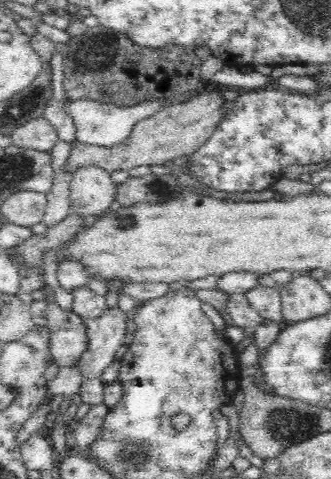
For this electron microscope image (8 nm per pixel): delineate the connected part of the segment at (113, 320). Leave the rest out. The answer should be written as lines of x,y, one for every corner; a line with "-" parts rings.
106,306
99,315
83,319
88,345
84,354
81,356
81,360
77,364
82,367
84,378
101,376
103,370
107,368
107,366
110,366
114,361
116,352
120,350
120,346
125,344
124,340
126,340
126,328
128,328
128,322
130,322
128,311
124,312
120,306
114,306
114,308

